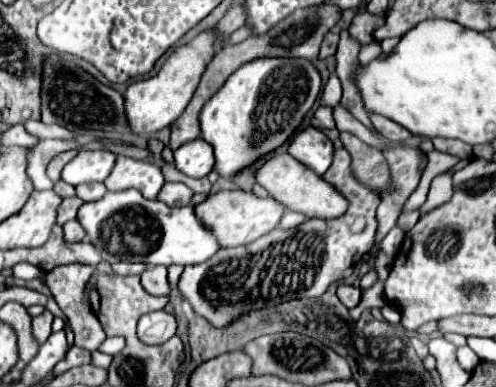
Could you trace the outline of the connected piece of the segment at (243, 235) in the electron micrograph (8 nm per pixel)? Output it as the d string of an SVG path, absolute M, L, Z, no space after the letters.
M222 190L218 194L210 194L204 202L196 206L196 216L204 220L206 228L212 228L212 232L216 232L216 238L220 240L222 248L246 246L266 236L268 232L278 228L284 212L286 206L274 200L272 196L260 198L254 192L244 192L244 190Z

